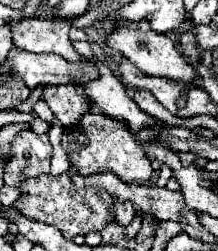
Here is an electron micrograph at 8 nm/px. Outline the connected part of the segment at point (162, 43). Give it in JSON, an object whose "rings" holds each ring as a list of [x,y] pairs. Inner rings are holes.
{"rings":[[[142,21],[140,25],[118,25],[116,31],[108,37],[106,41],[114,51],[118,51],[120,55],[124,55],[126,59],[130,59],[130,63],[134,63],[146,77],[164,77],[164,79],[170,79],[170,81],[176,81],[176,83],[182,83],[186,89],[182,91],[182,95],[178,97],[176,105],[178,107],[184,107],[186,105],[186,99],[188,99],[188,87],[194,85],[196,81],[196,69],[184,61],[184,57],[176,51],[174,47],[174,41],[166,35],[160,35],[160,33],[152,33],[148,21]]]}

